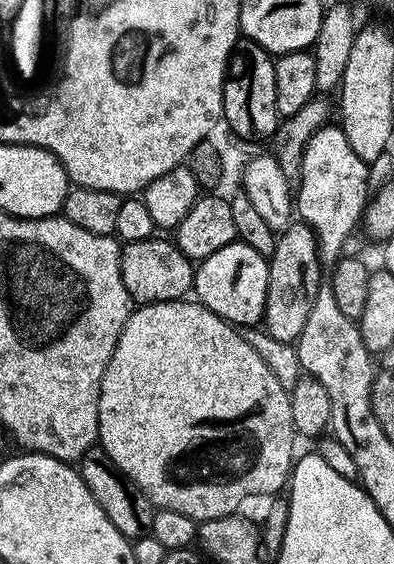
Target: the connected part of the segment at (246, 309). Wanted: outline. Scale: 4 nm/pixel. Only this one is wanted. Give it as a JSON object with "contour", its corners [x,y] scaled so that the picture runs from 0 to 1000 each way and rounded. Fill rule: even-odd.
{"contour":[[[602,424],[591,433],[561,438],[561,445],[541,445],[541,452],[503,465],[492,525],[505,539],[599,580],[655,578],[668,567],[678,521],[678,465],[680,457]]]}

